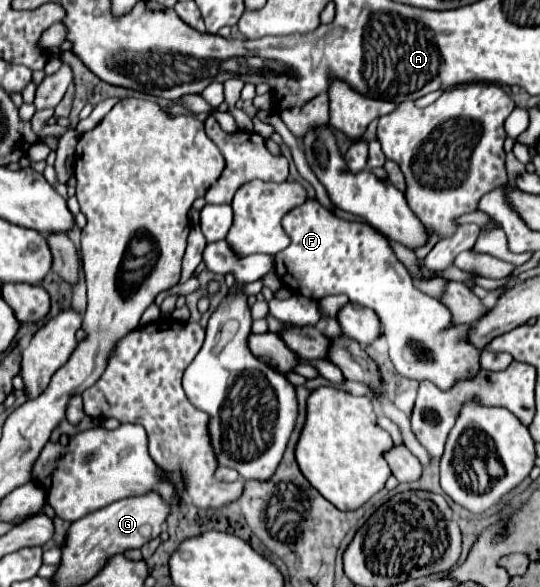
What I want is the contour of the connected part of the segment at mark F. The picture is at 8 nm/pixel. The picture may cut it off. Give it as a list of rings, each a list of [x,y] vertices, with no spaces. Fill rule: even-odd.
[[[308,197],[302,205],[294,207],[292,213],[284,215],[282,227],[290,237],[290,245],[276,255],[276,275],[280,277],[282,285],[316,301],[326,295],[343,293],[350,299],[350,303],[358,303],[374,309],[384,327],[384,337],[390,347],[390,361],[394,363],[400,375],[416,381],[428,379],[440,389],[448,391],[456,383],[474,379],[480,373],[482,349],[472,345],[468,339],[472,325],[454,323],[452,313],[440,301],[418,291],[412,283],[410,271],[404,267],[404,263],[398,261],[388,239],[380,231],[376,231],[372,225],[360,223],[360,221],[344,221],[336,217],[330,209],[326,209],[318,199]],[[414,345],[420,349],[420,353],[414,351]]]

